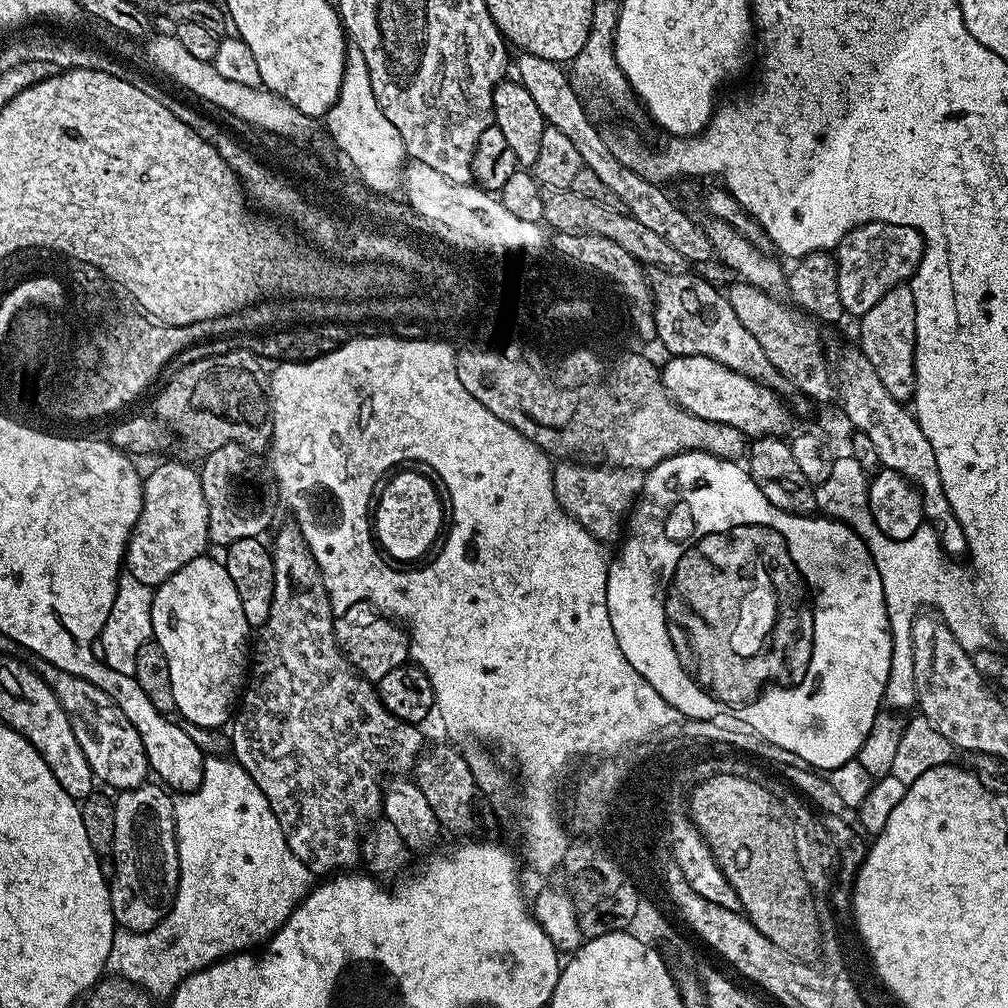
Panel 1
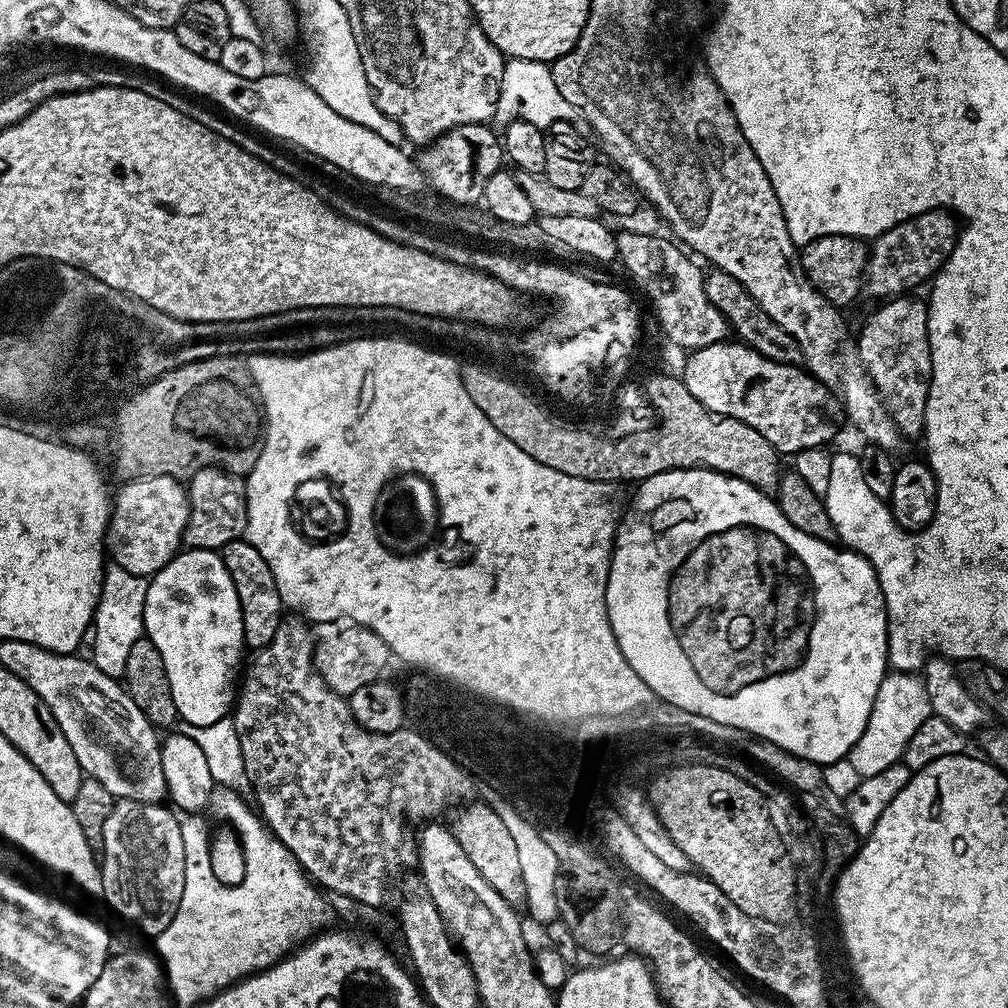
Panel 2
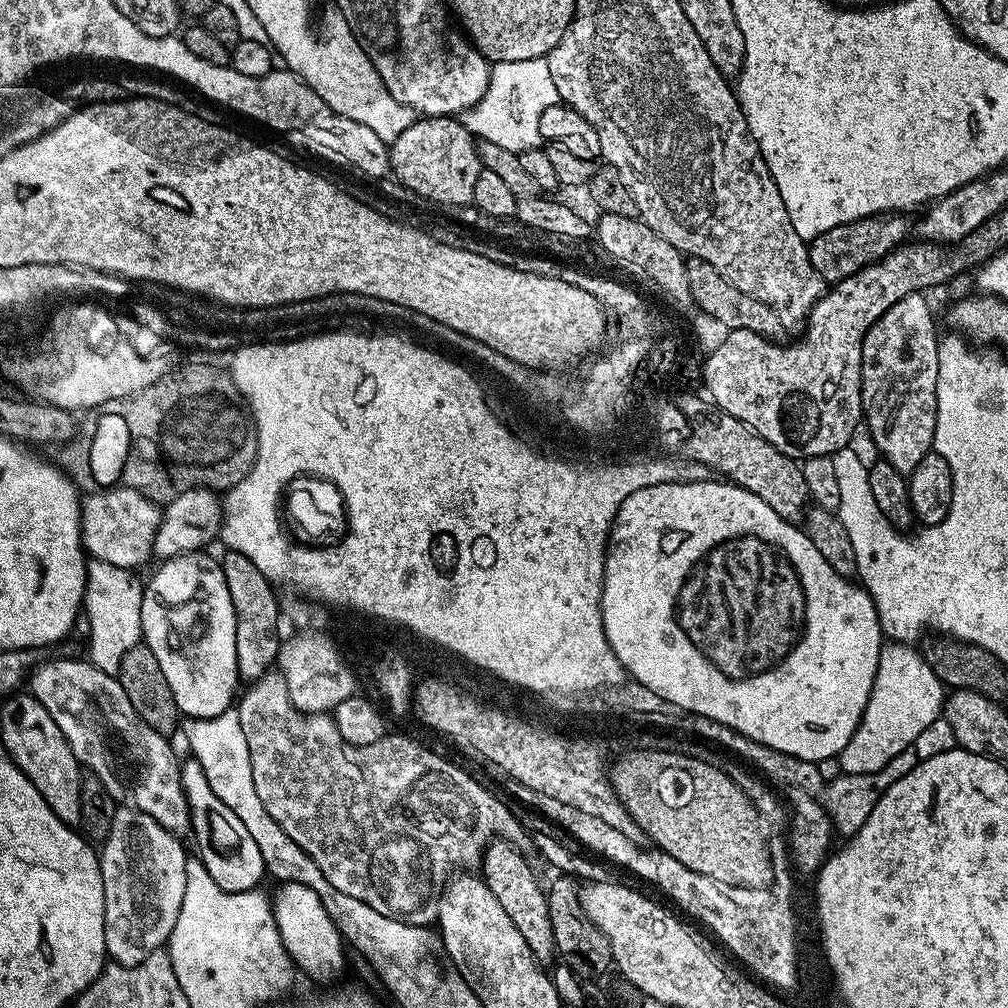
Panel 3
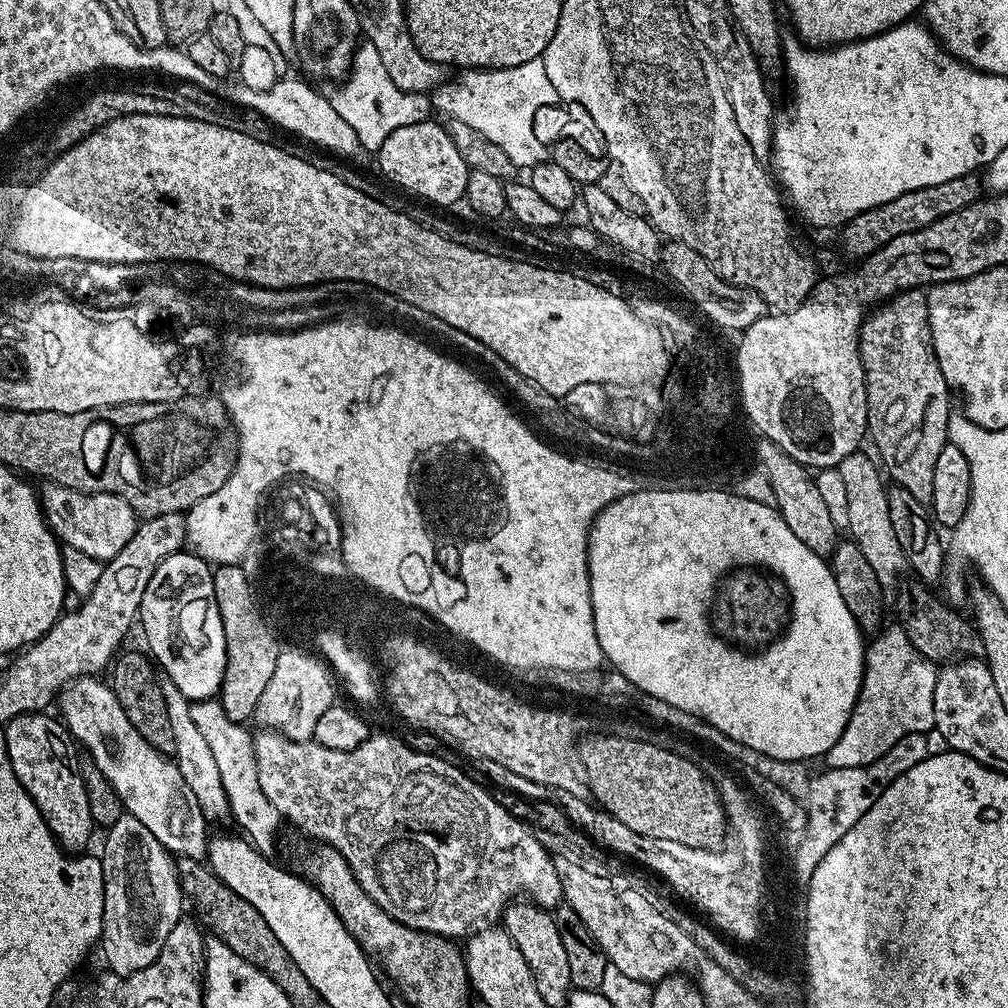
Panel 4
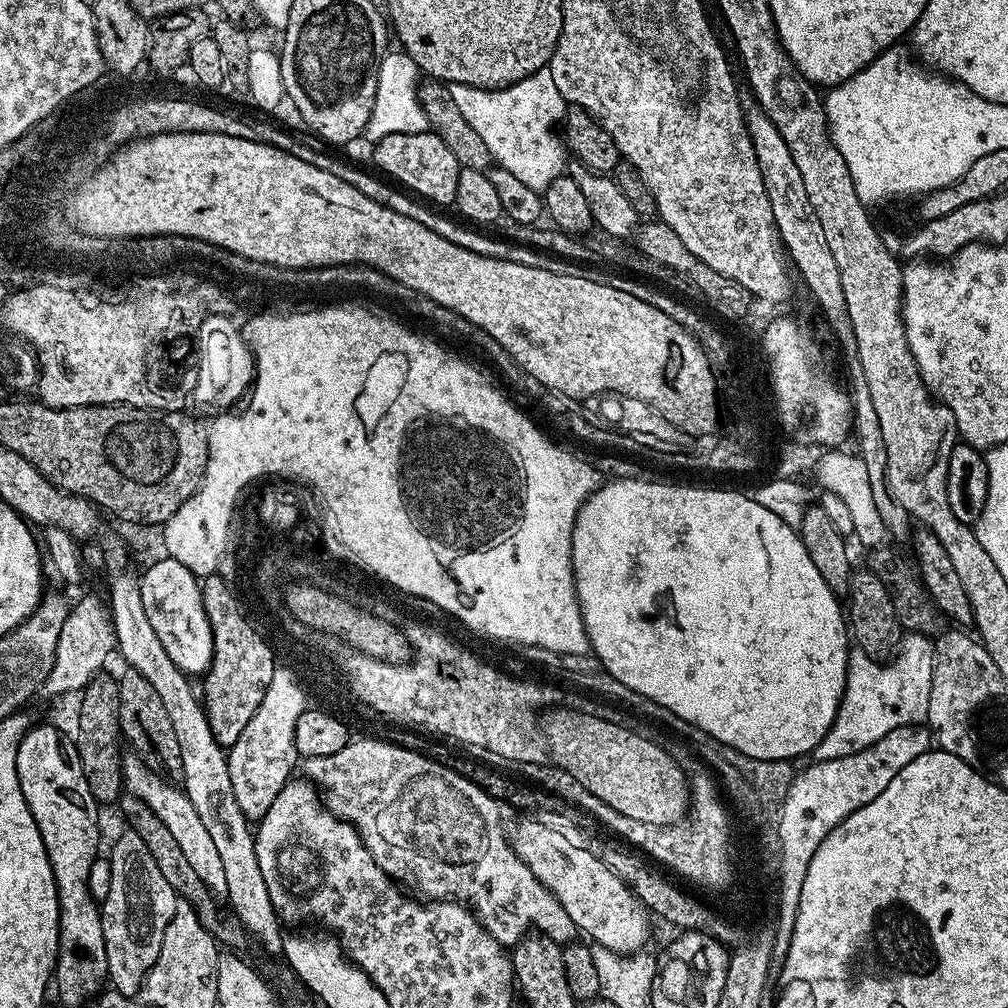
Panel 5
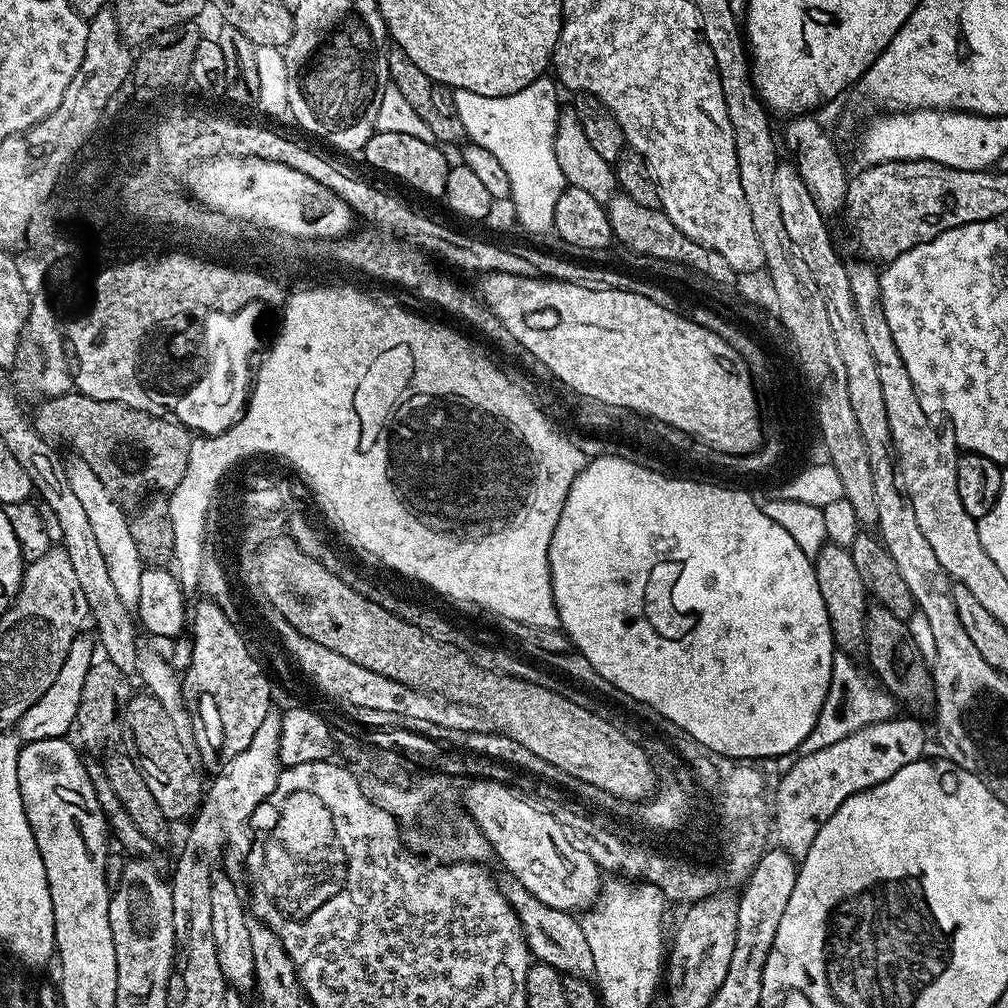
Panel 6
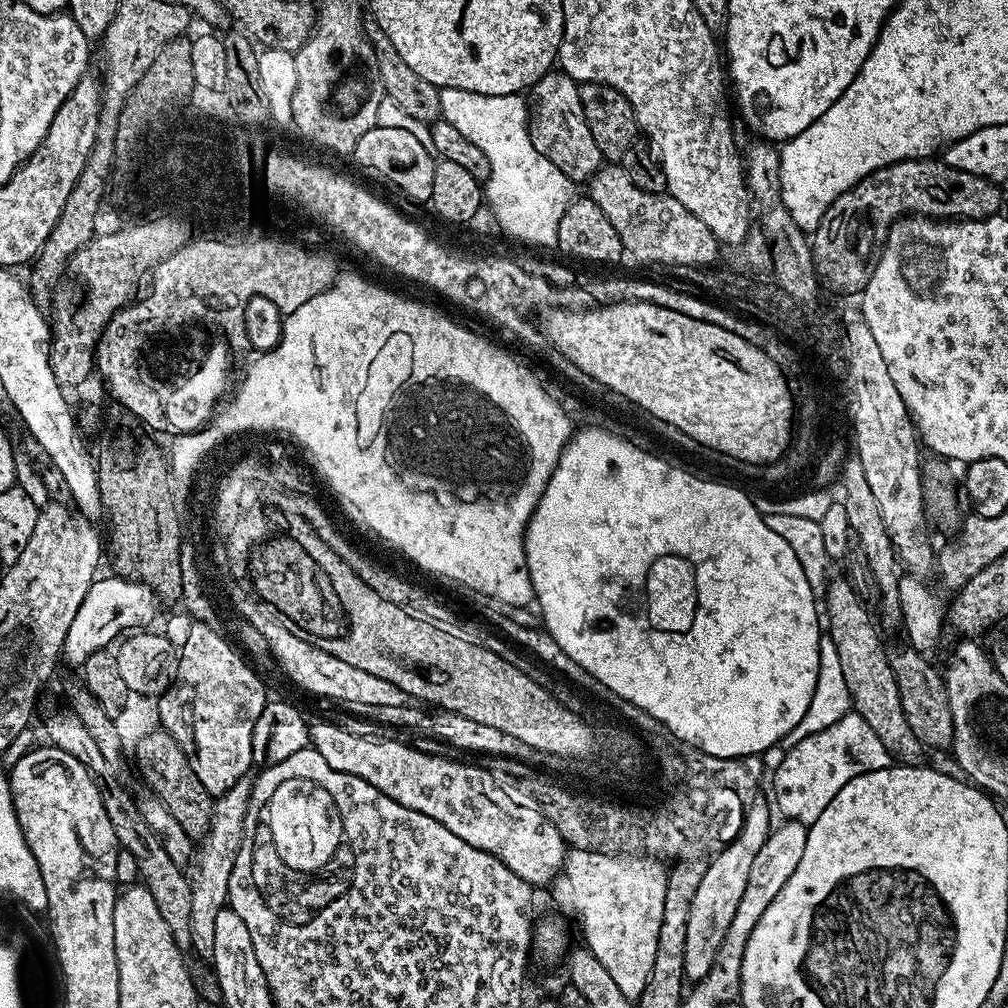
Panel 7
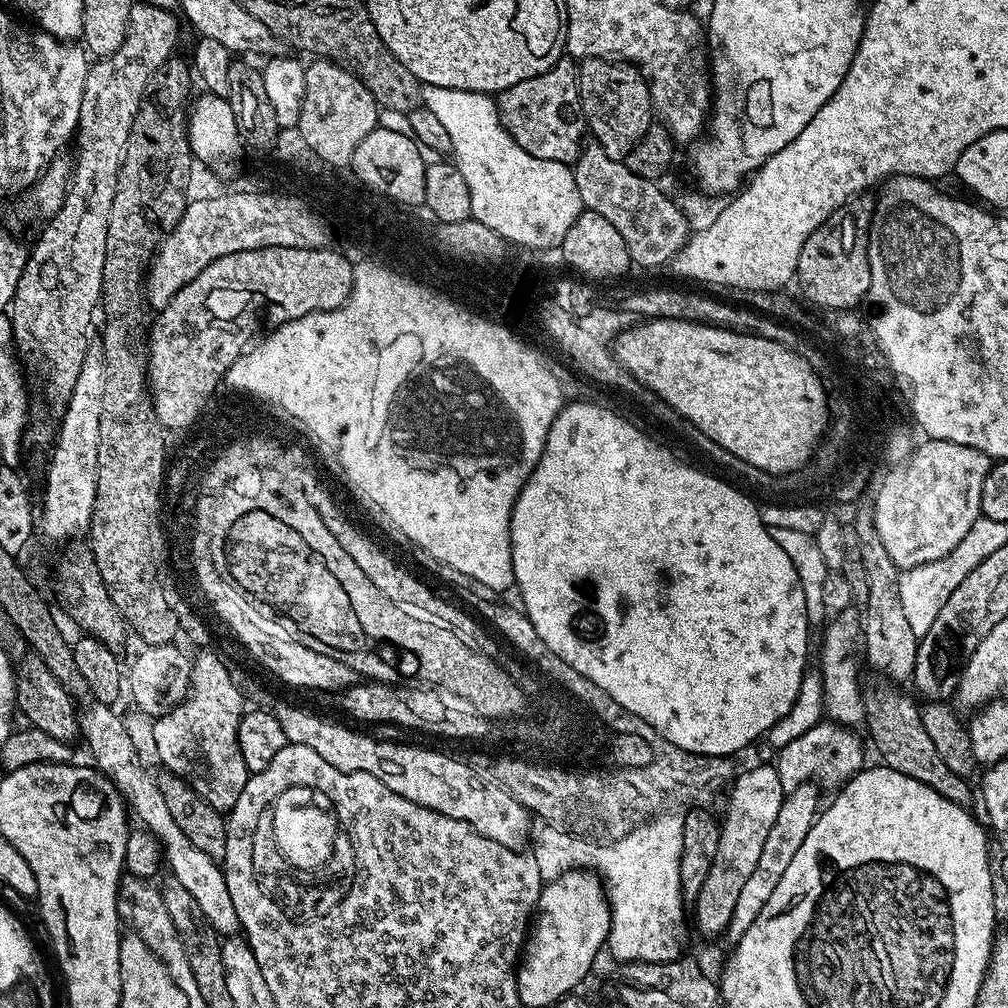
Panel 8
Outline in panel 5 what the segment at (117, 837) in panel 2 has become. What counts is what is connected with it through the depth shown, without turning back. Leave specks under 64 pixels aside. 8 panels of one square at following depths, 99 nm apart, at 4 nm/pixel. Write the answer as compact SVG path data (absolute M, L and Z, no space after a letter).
M125 830L112 848L112 857L106 860L110 870L110 886L102 897L100 917L102 938L106 938L106 962L111 987L124 996L133 996L144 983L162 950L166 926L178 903L176 891L162 878L158 862L150 858L146 842L138 834Z

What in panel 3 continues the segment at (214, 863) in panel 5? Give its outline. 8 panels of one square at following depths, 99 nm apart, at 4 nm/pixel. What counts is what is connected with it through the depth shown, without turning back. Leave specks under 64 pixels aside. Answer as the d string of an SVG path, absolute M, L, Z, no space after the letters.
M87 659L48 660L45 664L39 664L35 665L30 676L30 684L32 680L30 694L38 702L42 702L50 718L58 722L58 730L62 730L66 742L70 742L70 750L74 750L76 759L81 765L91 775L102 778L102 786L110 790L117 805L131 805L142 814L150 814L150 818L154 818L158 826L162 826L173 836L187 837L192 826L192 817L186 802L186 794L182 790L181 761L176 760L175 750L168 745L169 737L158 734L158 730L150 730L150 726L142 722L138 710L130 706L130 698L126 698L126 690L122 690L119 679L103 673Z

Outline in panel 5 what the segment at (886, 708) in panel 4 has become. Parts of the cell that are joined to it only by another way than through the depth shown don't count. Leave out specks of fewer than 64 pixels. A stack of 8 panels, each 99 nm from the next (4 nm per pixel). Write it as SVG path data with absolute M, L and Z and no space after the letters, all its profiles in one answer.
M916 632L916 640L901 639L898 651L887 662L875 660L862 649L853 647L848 654L846 686L838 714L830 730L826 730L826 738L814 746L811 759L846 758L846 754L858 754L858 750L874 746L874 742L886 738L898 726L924 724L928 718L935 661L933 641L922 632Z

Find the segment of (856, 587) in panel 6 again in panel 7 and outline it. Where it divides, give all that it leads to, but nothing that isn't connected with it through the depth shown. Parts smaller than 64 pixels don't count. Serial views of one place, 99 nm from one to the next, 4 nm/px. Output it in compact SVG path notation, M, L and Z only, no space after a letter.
M832 578L827 581L827 592L822 604L823 607L824 604L828 607L826 634L838 649L838 663L841 664L842 675L846 678L846 690L850 690L853 709L859 716L866 718L866 723L874 729L874 734L882 738L882 746L886 746L886 750L899 763L919 765L922 745L914 730L910 730L910 722L906 722L902 698L898 694L898 682L894 678L894 670L890 670L889 649L884 648L880 641L881 629L873 613L872 616L868 613L871 612L869 605L860 599L852 581L847 578Z

